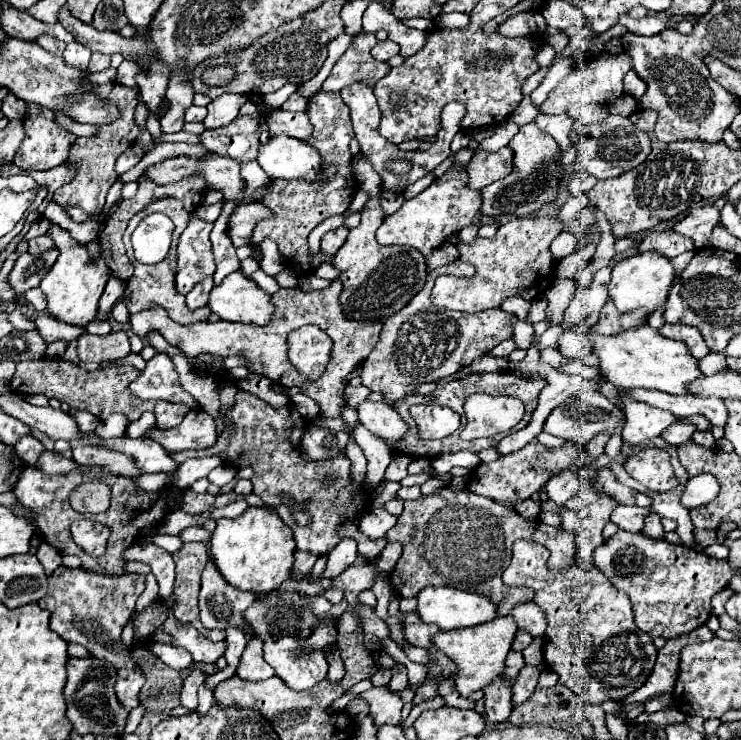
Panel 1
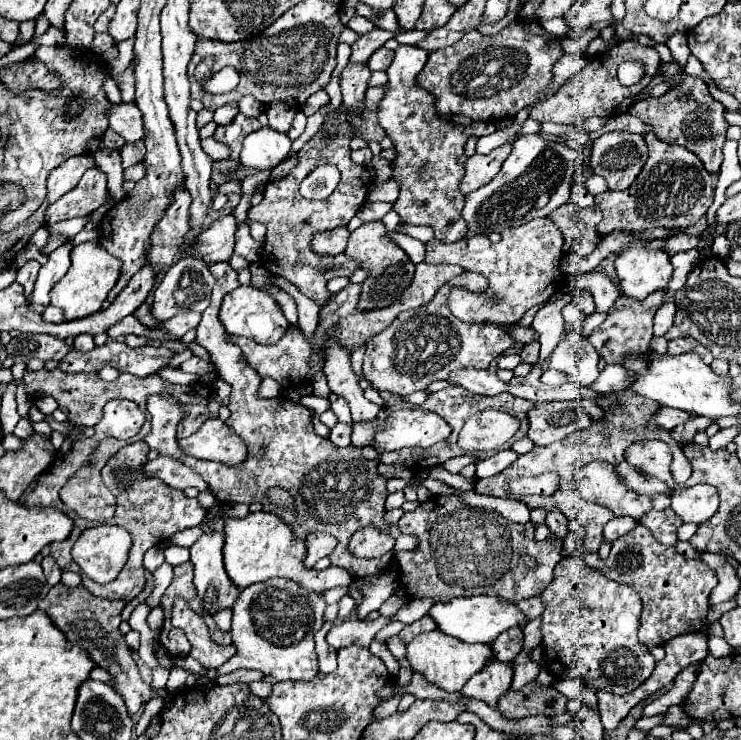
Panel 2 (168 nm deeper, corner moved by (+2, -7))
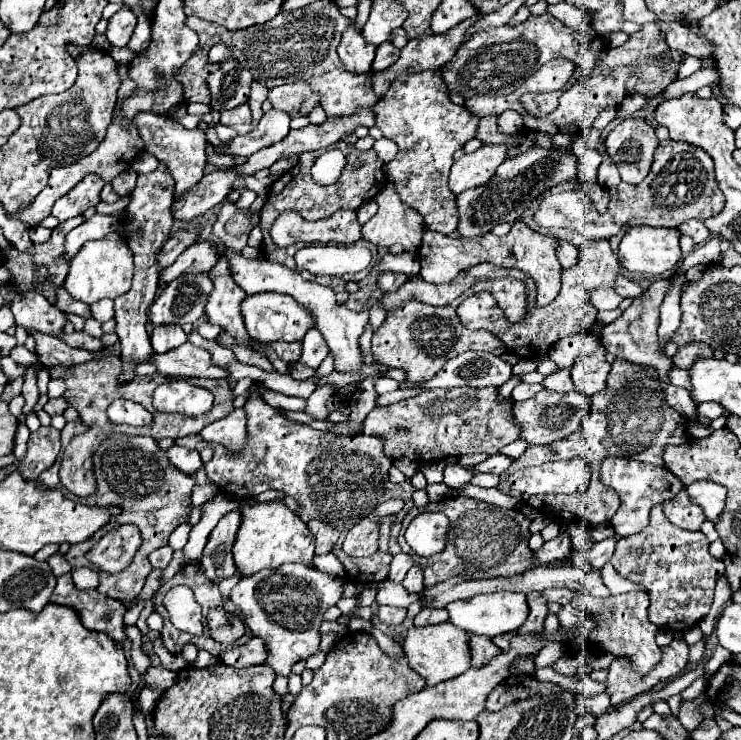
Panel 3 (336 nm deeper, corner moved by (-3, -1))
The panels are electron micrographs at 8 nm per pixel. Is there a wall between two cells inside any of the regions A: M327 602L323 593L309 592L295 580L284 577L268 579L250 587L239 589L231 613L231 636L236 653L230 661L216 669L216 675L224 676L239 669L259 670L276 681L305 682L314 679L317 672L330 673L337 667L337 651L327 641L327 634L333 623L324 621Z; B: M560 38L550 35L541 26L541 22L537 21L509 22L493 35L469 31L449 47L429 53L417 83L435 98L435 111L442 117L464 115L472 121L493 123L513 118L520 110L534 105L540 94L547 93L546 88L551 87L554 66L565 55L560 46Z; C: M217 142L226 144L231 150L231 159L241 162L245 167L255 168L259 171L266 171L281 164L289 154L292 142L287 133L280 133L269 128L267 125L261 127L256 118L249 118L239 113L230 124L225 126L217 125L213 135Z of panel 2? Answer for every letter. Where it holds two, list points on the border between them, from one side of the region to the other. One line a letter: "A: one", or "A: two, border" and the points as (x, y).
A: two, border (325, 621), (314, 634), (314, 651), (319, 670)
B: one
C: two, border (261, 127), (248, 133), (242, 140), (238, 153), (239, 160)

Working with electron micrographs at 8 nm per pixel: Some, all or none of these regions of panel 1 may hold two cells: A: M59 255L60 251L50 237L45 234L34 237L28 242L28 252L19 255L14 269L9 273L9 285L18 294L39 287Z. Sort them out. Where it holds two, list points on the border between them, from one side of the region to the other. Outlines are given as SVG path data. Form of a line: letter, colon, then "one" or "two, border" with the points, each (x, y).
A: two, border (55, 246), (51, 246), (38, 253), (28, 252)

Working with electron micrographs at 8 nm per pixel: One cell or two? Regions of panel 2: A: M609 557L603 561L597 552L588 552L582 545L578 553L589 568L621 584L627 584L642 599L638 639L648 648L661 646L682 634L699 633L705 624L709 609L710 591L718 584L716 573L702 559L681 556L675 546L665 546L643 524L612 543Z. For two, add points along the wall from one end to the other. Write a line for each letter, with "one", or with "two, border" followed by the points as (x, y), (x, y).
A: one

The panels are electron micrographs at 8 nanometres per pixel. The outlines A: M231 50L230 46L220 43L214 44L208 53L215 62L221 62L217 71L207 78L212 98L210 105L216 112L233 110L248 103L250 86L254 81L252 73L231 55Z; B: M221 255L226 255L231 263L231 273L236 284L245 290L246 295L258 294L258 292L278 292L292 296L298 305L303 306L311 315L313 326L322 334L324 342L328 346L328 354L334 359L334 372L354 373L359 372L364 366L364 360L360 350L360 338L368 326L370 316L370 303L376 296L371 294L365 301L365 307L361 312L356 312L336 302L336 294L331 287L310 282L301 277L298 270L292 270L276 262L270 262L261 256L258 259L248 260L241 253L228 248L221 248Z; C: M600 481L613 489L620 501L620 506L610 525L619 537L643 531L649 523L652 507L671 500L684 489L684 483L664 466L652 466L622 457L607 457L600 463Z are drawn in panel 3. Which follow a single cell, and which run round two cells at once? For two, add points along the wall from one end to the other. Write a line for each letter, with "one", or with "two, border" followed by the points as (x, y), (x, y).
A: one
B: one
C: one

